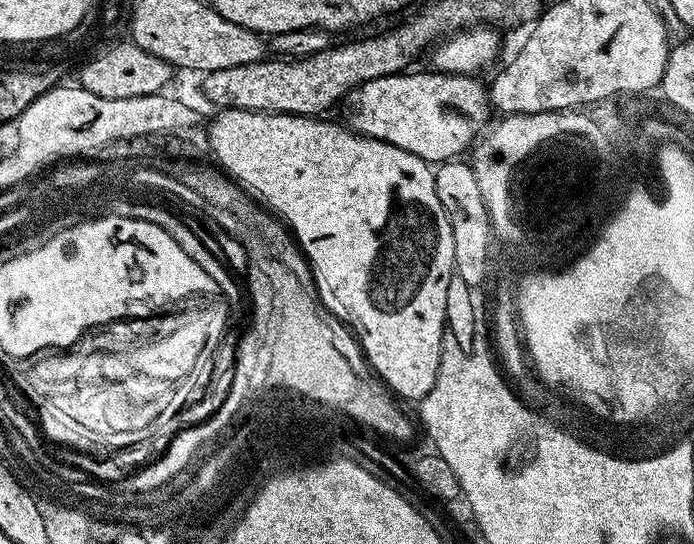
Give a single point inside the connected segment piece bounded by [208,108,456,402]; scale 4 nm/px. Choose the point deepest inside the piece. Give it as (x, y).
(365, 213)

